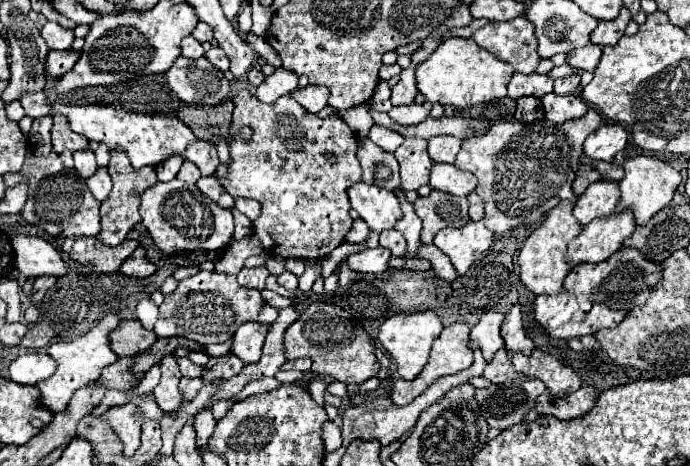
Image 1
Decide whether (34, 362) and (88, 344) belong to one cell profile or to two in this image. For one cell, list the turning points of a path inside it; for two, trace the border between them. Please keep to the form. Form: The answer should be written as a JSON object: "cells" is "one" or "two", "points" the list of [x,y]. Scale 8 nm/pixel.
{"cells":"two","points":[[35,386],[40,380],[48,379],[56,371],[56,361],[51,356],[48,356],[48,353],[45,353],[44,350]]}

